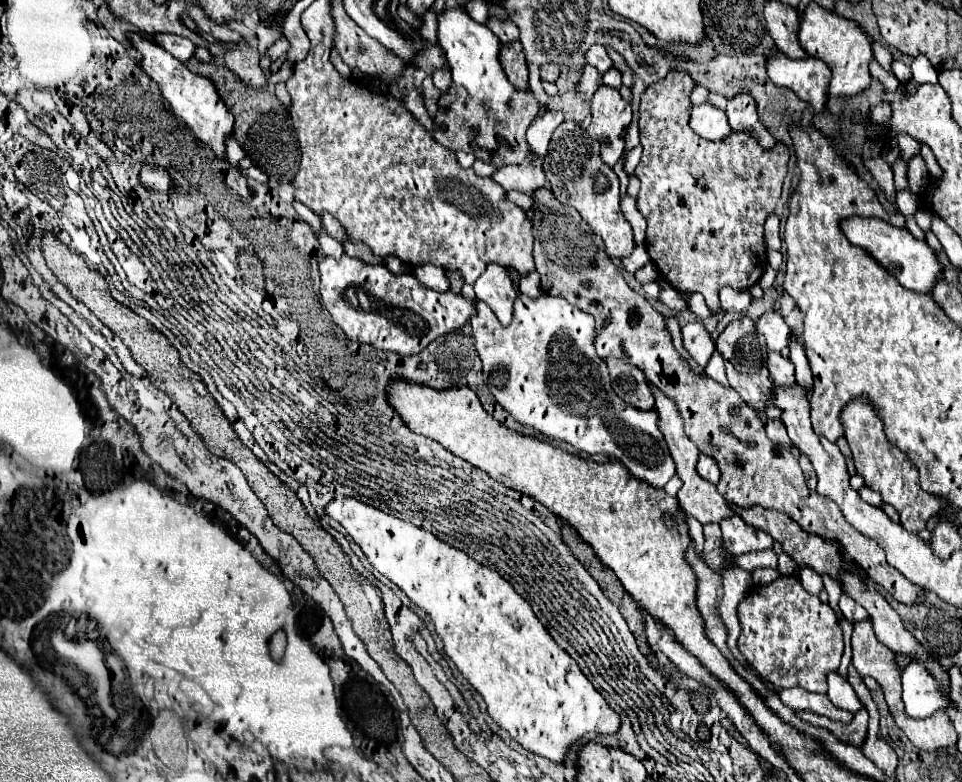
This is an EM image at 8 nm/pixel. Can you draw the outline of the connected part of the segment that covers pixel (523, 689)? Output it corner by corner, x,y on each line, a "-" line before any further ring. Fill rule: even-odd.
352,497
330,501
326,515
336,519
350,533
350,537
358,543
358,547
364,551
370,565
378,573
388,577
398,589
406,593
412,603
416,603
432,617
436,633
444,641
446,655
456,663
470,685
482,695
488,707
488,715
524,749
560,763
564,761
564,755
570,749
572,741
576,741
578,737
586,733
608,735
618,731
620,715
608,707
604,697
584,677
576,661
550,637
528,601
522,599
514,591
514,587
496,571
472,561
466,553
452,549
448,543
436,539
426,529
386,515

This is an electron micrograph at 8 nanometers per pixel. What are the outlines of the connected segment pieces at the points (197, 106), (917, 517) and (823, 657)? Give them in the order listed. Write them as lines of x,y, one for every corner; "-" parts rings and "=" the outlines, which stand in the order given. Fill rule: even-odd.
130,33
130,43
134,49
138,49
144,59
142,59
142,69
160,85
160,91
164,95
164,99
172,105
172,111
178,119
182,119
192,131
194,135
204,141
218,157
226,155
226,147
224,147
224,139
232,133
234,127
234,117
232,113
226,109
222,97
218,95
216,87
212,85
210,79
202,77
202,75
194,75
186,63
176,61
170,53
164,53
164,49
160,49
160,45
150,43
148,39
=
860,397
860,399
852,401
850,405
846,405
846,409
842,411
842,423
844,423
846,439
848,439
852,459
856,465
856,473
864,479
866,487
880,493
882,501
892,505
900,513
900,523
906,531
918,533
918,531
926,529
926,521
930,517
934,517
938,513
940,505
944,505
944,503
940,503
940,497
930,495
920,489
918,471
916,471
914,463
908,459
908,455
904,451
900,451
886,439
884,423
878,419
878,415
872,411
872,405
868,405
868,403
870,403
868,399
=
780,575
770,585
754,585
738,603
738,619
738,649
762,679
776,689
802,687
826,693
826,675
840,667
842,629
834,609
818,595
810,595
798,577

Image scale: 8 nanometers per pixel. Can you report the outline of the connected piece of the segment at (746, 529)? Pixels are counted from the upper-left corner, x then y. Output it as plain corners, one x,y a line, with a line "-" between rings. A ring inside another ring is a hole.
732,515
724,521
720,521
720,529
722,529
722,547
730,555
770,549
774,543
772,537
768,537
768,533
764,533
752,525
746,525
738,515

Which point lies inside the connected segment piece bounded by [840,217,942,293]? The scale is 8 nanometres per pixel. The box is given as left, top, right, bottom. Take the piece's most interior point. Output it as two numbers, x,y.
912,262

